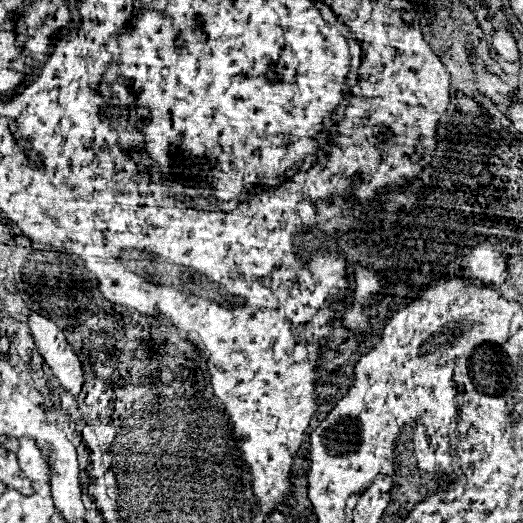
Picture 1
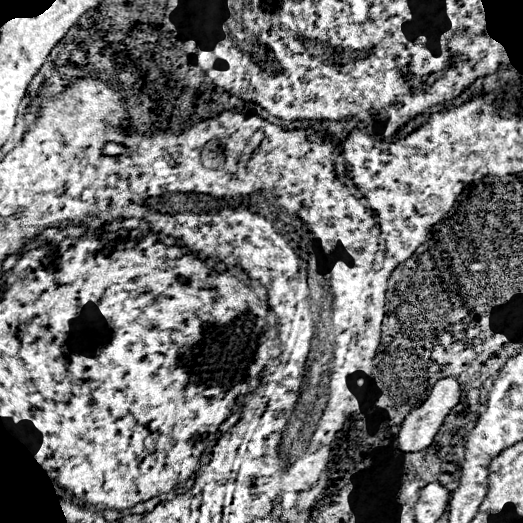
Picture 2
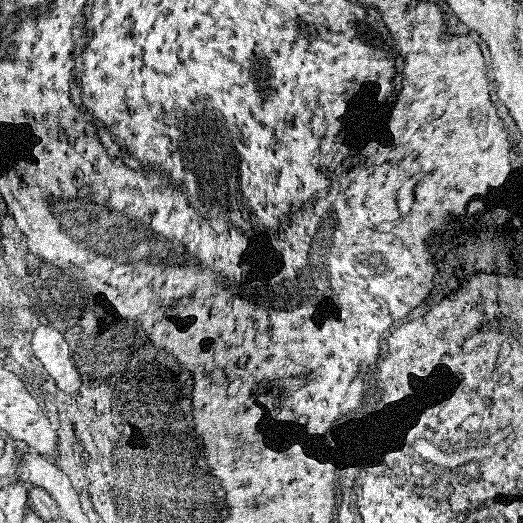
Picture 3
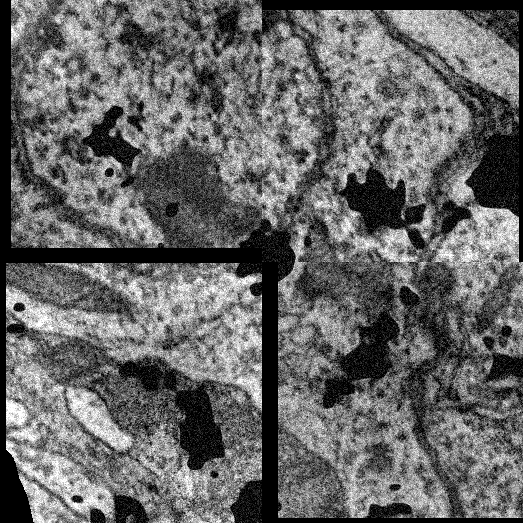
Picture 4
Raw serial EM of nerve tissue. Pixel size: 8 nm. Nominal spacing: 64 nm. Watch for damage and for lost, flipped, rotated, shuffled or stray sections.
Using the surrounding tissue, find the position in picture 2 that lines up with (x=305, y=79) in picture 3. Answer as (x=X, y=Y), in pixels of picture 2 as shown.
(x=66, y=304)

